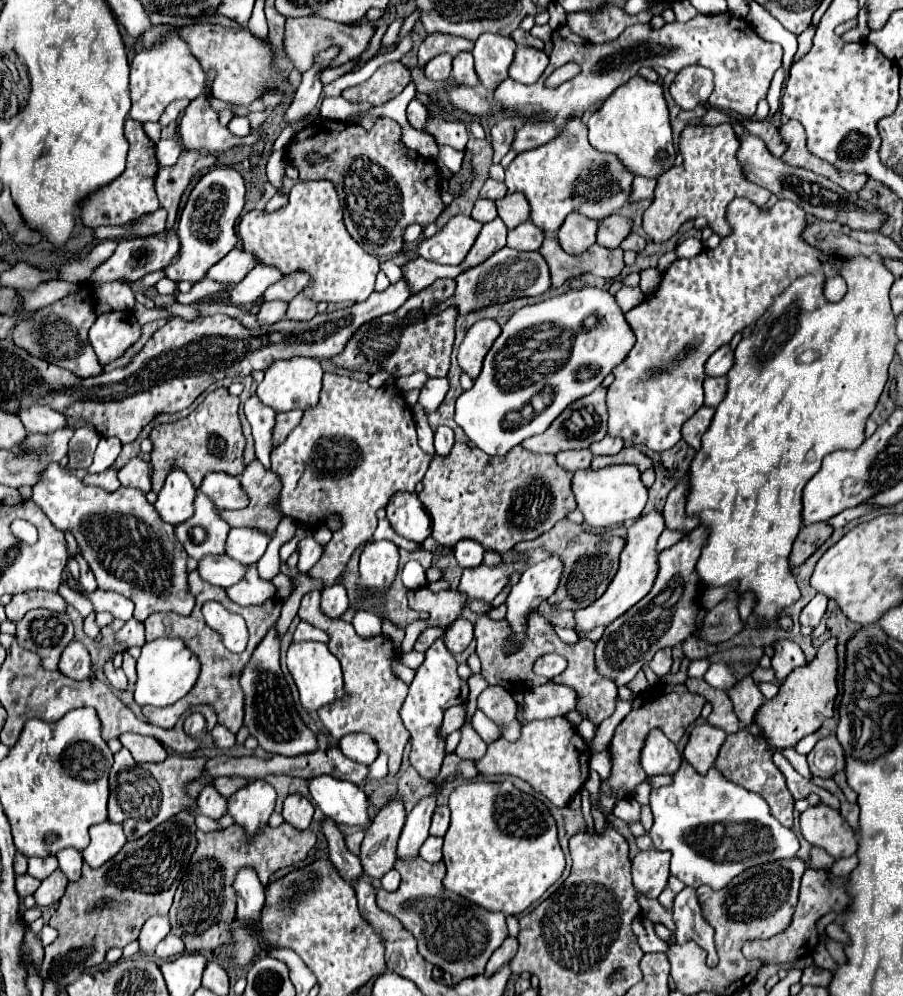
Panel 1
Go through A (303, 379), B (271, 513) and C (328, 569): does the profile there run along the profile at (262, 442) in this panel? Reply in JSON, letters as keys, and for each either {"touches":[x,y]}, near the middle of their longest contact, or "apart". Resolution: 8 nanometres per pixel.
{"A":{"touches":[265,404]},"B":{"touches":[262,465]},"C":{"touches":[271,459]}}

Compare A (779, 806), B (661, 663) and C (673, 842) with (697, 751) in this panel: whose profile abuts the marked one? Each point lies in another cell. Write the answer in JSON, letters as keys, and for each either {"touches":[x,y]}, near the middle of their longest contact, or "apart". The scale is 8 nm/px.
{"A":{"touches":[719,749]},"B":"apart","C":{"touches":[695,769]}}

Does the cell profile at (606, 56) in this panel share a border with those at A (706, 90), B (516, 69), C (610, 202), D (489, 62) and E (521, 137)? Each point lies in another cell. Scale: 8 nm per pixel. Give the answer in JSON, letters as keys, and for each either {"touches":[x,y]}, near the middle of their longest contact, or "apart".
{"A":{"touches":[707,68]},"B":{"touches":[535,81]},"C":{"touches":[570,118]},"D":{"touches":[497,85]},"E":{"touches":[540,121]}}

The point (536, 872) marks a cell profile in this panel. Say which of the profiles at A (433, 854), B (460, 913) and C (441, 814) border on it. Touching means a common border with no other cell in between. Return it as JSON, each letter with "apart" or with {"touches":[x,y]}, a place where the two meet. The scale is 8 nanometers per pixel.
{"A":{"touches":[441,849]},"B":{"touches":[464,896]},"C":{"touches":[449,821]}}

